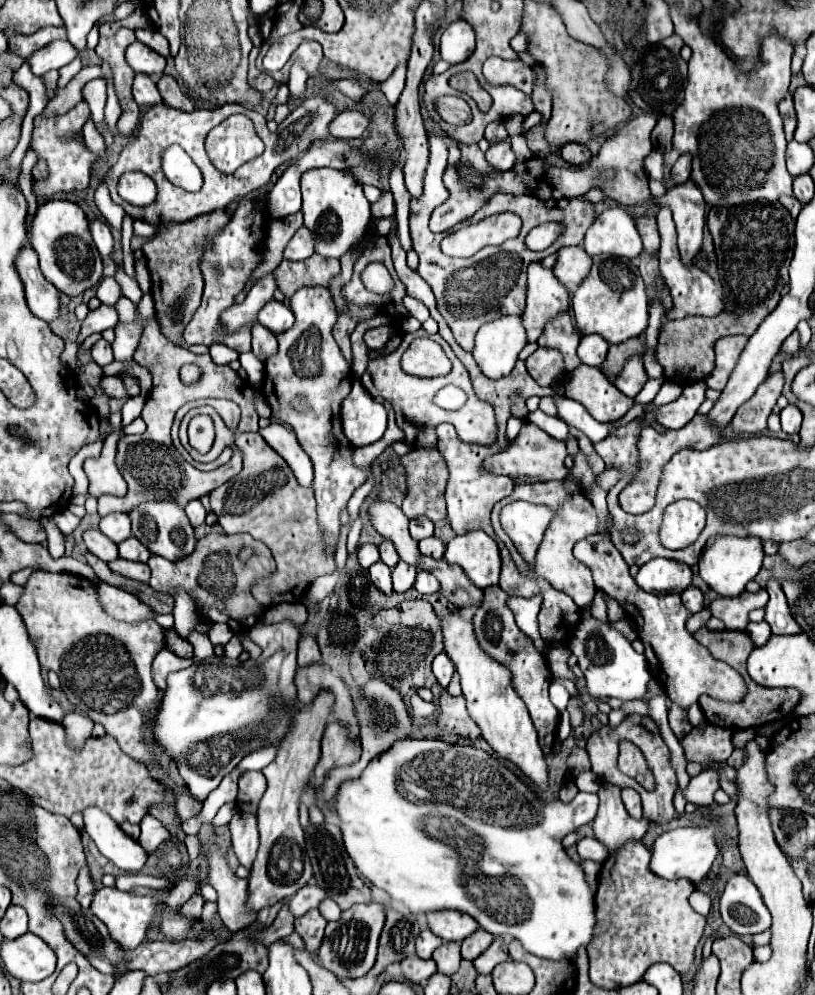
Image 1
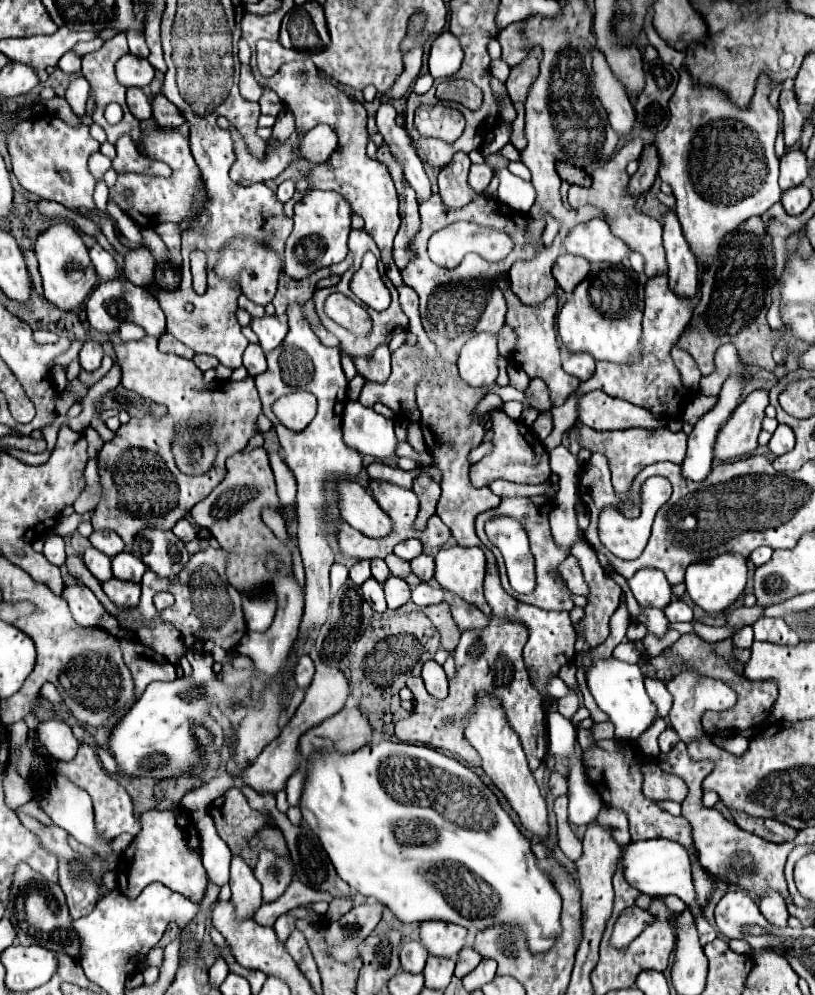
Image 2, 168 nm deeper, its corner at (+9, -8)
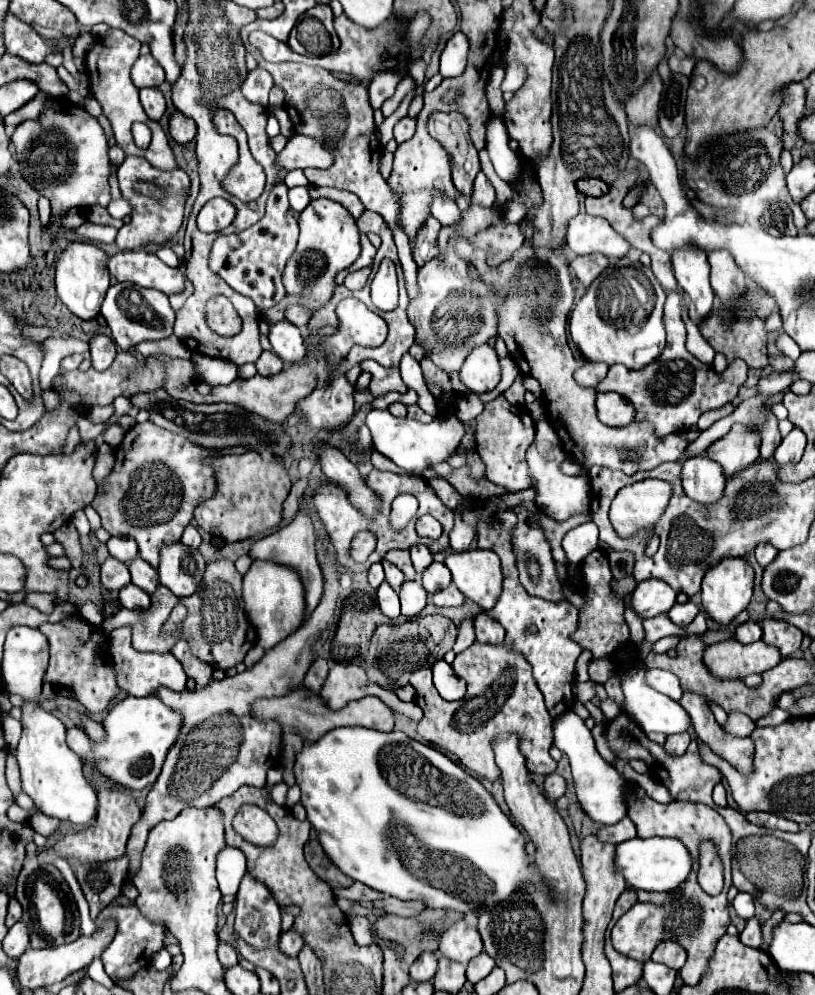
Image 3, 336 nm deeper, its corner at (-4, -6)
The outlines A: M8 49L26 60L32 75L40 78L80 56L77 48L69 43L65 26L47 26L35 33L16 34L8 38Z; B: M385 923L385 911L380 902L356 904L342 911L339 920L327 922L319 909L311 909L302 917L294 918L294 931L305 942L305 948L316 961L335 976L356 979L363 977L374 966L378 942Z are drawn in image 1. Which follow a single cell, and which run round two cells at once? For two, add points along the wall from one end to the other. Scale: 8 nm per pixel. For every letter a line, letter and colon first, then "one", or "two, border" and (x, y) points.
A: two, border (67, 40), (57, 39), (49, 42), (35, 50), (26, 60)
B: two, border (328, 922), (323, 929), (323, 938), (315, 954), (316, 957)

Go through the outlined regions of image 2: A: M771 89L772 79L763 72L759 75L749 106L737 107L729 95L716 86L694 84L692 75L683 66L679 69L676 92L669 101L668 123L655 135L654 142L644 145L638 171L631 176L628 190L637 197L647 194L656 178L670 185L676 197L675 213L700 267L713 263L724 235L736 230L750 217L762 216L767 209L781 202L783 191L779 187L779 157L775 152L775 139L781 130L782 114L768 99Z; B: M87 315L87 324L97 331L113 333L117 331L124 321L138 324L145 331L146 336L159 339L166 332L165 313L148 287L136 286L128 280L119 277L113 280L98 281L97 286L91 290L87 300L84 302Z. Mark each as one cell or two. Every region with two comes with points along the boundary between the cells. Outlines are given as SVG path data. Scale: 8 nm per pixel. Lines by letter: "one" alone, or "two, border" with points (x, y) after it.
A: two, border (654, 141), (659, 159), (658, 177)
B: one

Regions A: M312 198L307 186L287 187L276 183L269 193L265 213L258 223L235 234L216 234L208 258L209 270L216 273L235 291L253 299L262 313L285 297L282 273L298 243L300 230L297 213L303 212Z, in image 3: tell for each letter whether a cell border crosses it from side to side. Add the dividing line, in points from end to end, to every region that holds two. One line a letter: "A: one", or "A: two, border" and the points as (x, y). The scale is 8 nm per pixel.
A: two, border (288, 189), (287, 198), (290, 207), (296, 213)

